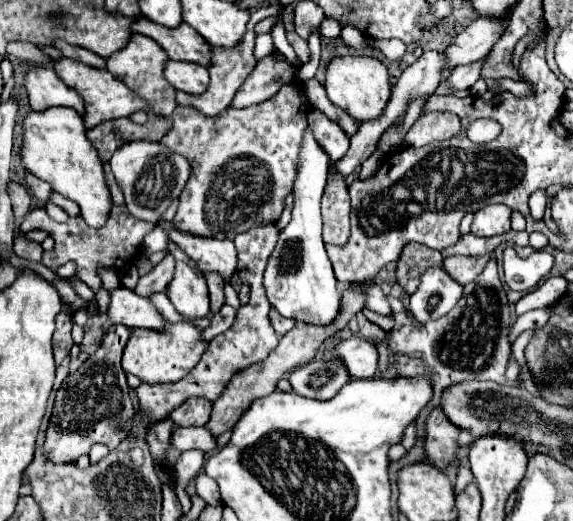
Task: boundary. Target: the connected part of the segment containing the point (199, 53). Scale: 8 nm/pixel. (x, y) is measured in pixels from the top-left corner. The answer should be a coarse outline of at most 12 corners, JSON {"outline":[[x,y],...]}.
{"outline":[[140,16],[132,30],[172,60],[208,66],[210,44],[186,22],[166,28]]}

